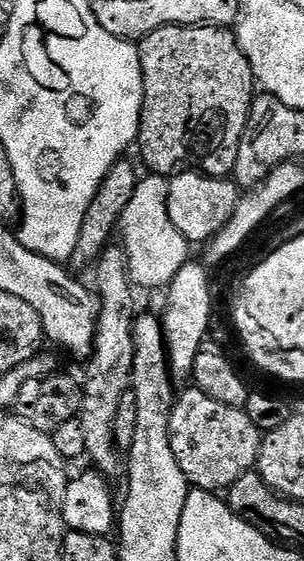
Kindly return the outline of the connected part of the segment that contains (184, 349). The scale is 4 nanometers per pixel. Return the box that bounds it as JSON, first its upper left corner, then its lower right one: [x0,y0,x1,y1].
[162,259,212,382]

